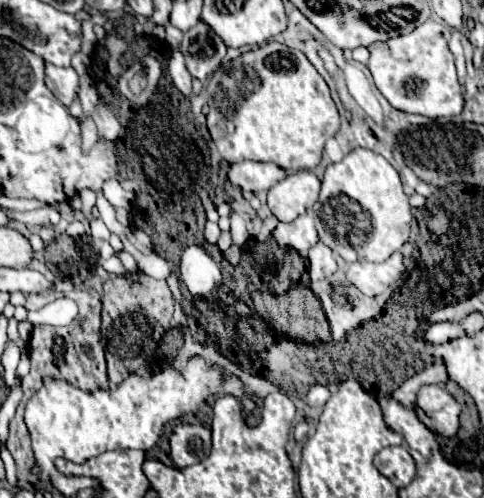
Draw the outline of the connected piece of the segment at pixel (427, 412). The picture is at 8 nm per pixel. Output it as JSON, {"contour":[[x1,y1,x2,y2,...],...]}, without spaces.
{"contour":[[427,385,417,395,417,417,433,433,453,437,459,429,461,407,443,385]]}

